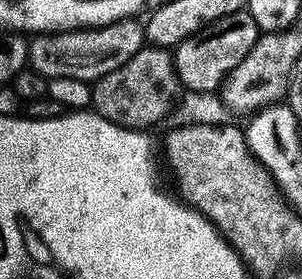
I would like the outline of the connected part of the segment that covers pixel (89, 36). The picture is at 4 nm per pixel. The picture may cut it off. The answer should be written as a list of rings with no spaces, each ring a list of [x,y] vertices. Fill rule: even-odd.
[[[123,19],[114,25],[105,27],[91,27],[89,31],[50,31],[36,33],[31,36],[28,45],[28,62],[31,70],[36,71],[43,79],[54,77],[78,77],[78,81],[92,83],[106,77],[106,73],[114,73],[114,69],[122,69],[134,53],[138,53],[146,45],[144,28],[136,19]]]

